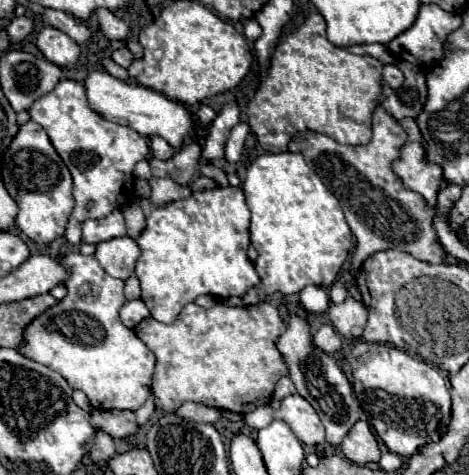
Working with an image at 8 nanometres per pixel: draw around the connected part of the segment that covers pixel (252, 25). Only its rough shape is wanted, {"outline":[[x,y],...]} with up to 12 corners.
{"outline":[[254,18],[246,20],[244,36],[248,40],[258,40],[262,28]]}

